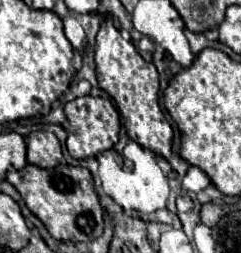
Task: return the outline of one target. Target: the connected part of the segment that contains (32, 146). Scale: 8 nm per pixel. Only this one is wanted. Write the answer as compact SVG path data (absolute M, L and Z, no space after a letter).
M33 131L27 137L27 161L39 167L55 167L63 159L59 139L49 131Z

